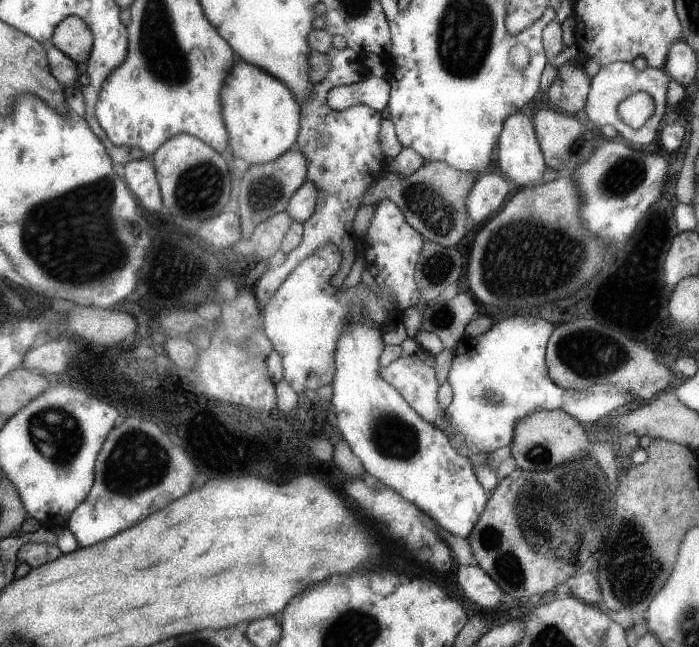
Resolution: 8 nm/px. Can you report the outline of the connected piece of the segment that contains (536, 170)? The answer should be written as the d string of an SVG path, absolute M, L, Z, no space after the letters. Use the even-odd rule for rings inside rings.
M521 111L516 112L504 121L502 136L499 137L499 152L495 158L497 164L500 170L520 188L530 188L541 184L542 175L547 168L543 150L538 146L539 138L536 138L534 126L535 124L532 124L532 120L526 114L522 114Z

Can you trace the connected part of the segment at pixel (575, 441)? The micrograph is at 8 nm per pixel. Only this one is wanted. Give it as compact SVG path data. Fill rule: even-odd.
M562 410L535 413L522 418L515 427L510 450L516 466L528 472L544 473L568 462L584 459L591 453L588 433L578 419Z

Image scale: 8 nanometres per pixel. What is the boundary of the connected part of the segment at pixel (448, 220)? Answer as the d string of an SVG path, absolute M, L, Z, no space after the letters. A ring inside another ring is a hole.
M430 160L410 176L397 178L393 173L384 174L374 182L374 186L368 188L363 204L377 205L381 200L390 199L406 215L407 221L423 235L423 240L452 247L466 234L468 194L472 192L478 177L476 172L460 172L446 162Z

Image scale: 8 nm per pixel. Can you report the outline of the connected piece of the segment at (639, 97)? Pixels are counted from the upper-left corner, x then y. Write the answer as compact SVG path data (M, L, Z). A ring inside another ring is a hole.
M637 91L627 96L618 106L618 116L622 122L636 129L641 128L656 112L656 103L645 91Z

